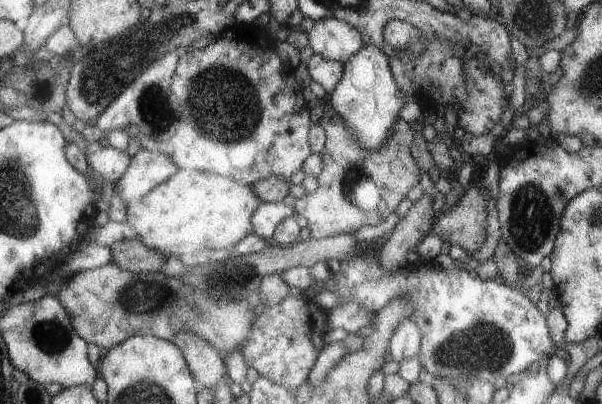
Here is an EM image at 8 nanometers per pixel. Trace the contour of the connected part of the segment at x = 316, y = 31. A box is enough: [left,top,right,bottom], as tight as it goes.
[306,17,364,65]

